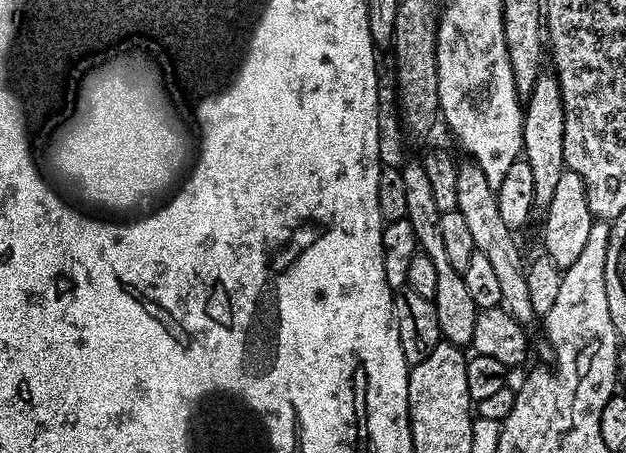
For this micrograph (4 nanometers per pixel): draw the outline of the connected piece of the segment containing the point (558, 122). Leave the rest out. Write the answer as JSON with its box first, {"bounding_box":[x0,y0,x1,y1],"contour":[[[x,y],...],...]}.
{"bounding_box":[523,71,565,211],"contour":[[[542,71],[535,79],[535,87],[527,95],[523,105],[523,160],[531,167],[535,182],[534,210],[543,211],[551,203],[559,175],[563,175],[563,135],[565,134],[565,116],[563,115],[563,95],[552,72]]]}

